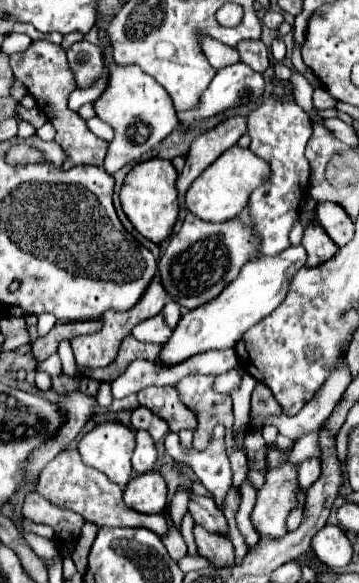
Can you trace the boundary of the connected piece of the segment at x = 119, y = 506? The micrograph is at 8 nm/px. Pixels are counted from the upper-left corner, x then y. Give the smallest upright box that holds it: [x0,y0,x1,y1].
[37,450,167,536]

